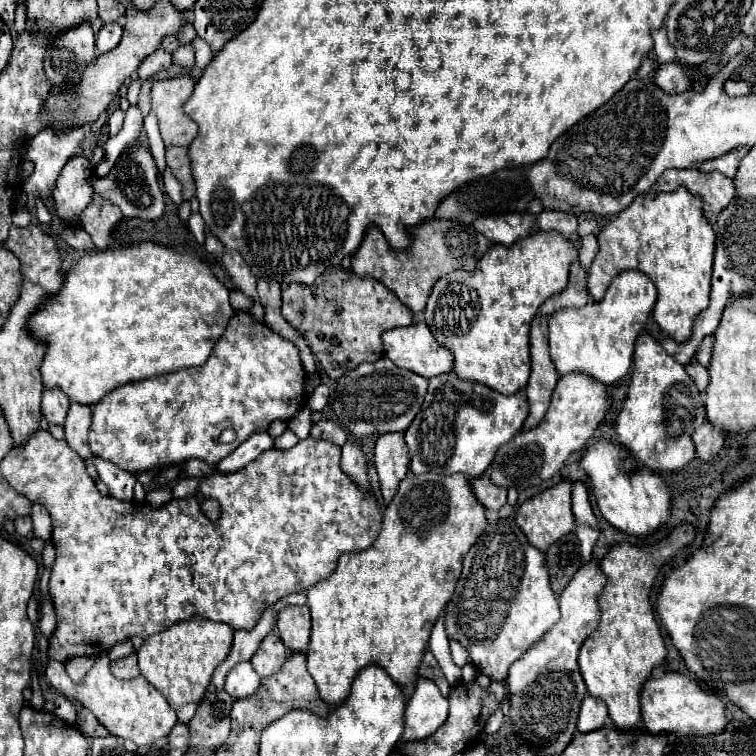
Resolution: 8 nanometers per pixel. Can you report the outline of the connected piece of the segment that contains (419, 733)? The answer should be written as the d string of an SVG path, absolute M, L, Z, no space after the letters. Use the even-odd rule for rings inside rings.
M420 677L416 689L406 703L404 741L422 741L430 737L448 717L448 699L442 697L434 681Z

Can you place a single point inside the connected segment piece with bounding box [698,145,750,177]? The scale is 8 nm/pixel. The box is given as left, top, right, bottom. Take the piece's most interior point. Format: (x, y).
(727, 164)

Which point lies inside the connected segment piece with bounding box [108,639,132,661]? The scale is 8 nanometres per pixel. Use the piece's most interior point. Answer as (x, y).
(121, 648)

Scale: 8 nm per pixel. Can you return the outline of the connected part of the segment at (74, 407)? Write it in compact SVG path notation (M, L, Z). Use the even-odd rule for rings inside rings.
M72 401L70 409L68 409L66 423L64 423L64 433L66 433L68 445L70 445L82 459L88 459L88 457L92 455L92 451L90 451L90 447L88 447L90 421L92 421L92 407Z

